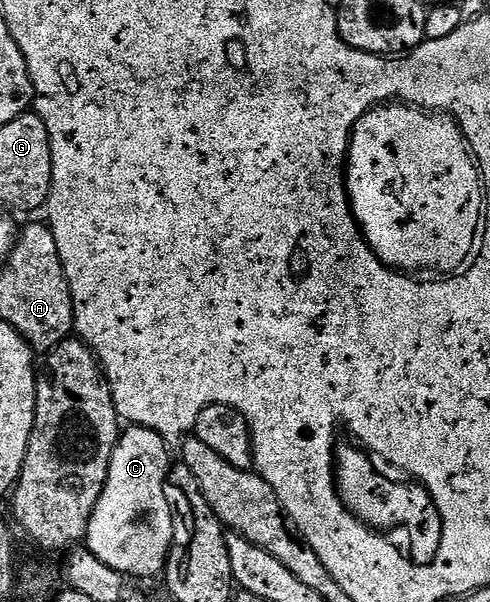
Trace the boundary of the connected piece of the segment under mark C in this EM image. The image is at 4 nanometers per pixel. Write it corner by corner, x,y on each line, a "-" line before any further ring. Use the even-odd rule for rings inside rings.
131,425
123,429
118,447
112,452
110,471
100,492
100,500
94,505
94,511
88,520
84,546
108,568
117,570
123,576
135,574
138,578
150,578
153,574
161,575
164,570
163,559
174,544
176,510
174,514
170,498
166,495
172,459
166,450
169,450
167,442
148,428

